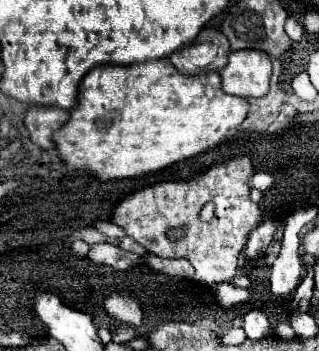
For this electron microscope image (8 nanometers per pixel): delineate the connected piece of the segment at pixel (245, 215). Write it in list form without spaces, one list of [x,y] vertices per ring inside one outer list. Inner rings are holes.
[[[247,155],[227,159],[219,165],[211,165],[209,169],[197,174],[191,181],[167,181],[167,183],[155,183],[149,187],[143,187],[135,193],[125,195],[111,213],[111,223],[119,225],[127,237],[133,237],[139,245],[147,249],[147,253],[153,253],[163,259],[189,259],[189,263],[195,267],[195,279],[199,283],[217,283],[217,281],[229,281],[235,275],[235,259],[239,257],[245,237],[249,231],[261,221],[261,209],[249,199],[249,181],[253,177],[253,165]],[[213,201],[215,203],[215,215],[211,221],[201,221],[199,213],[201,207]],[[171,229],[181,229],[183,235],[179,239],[169,239]]]

